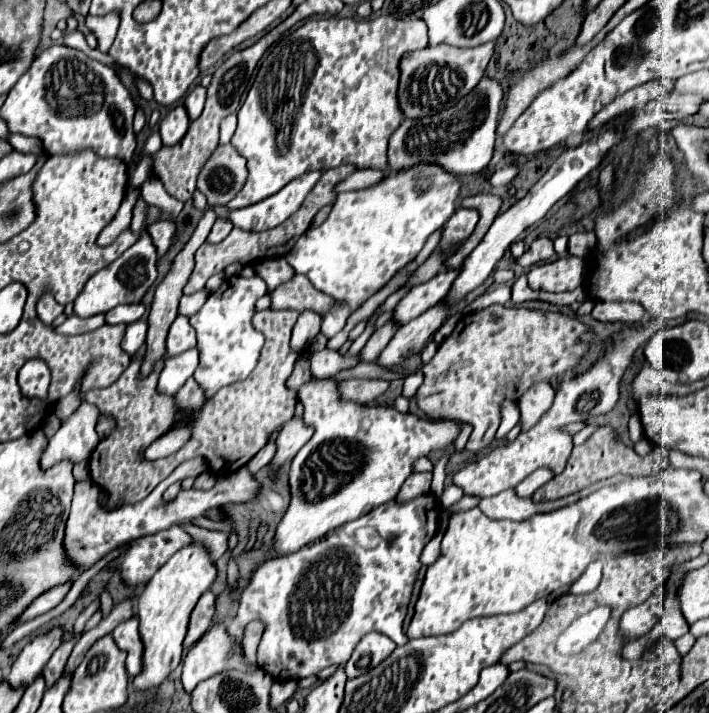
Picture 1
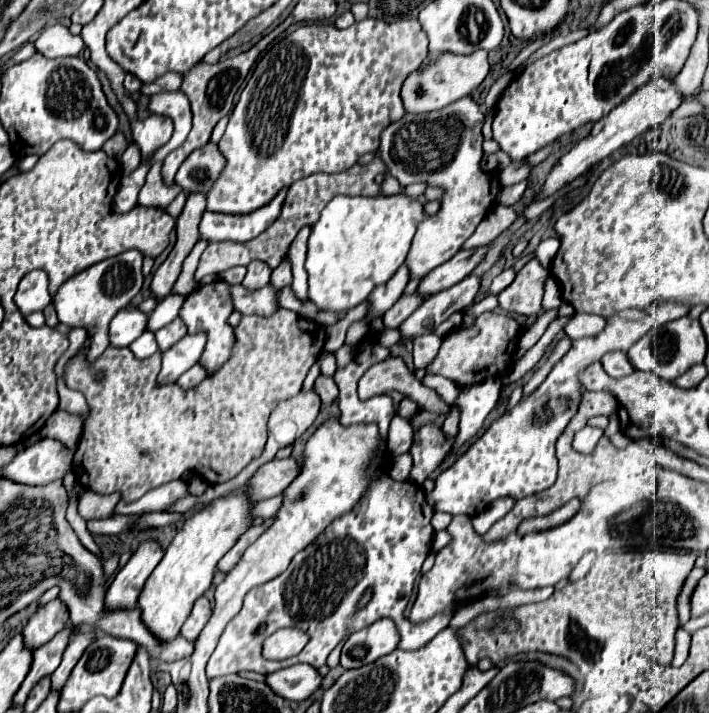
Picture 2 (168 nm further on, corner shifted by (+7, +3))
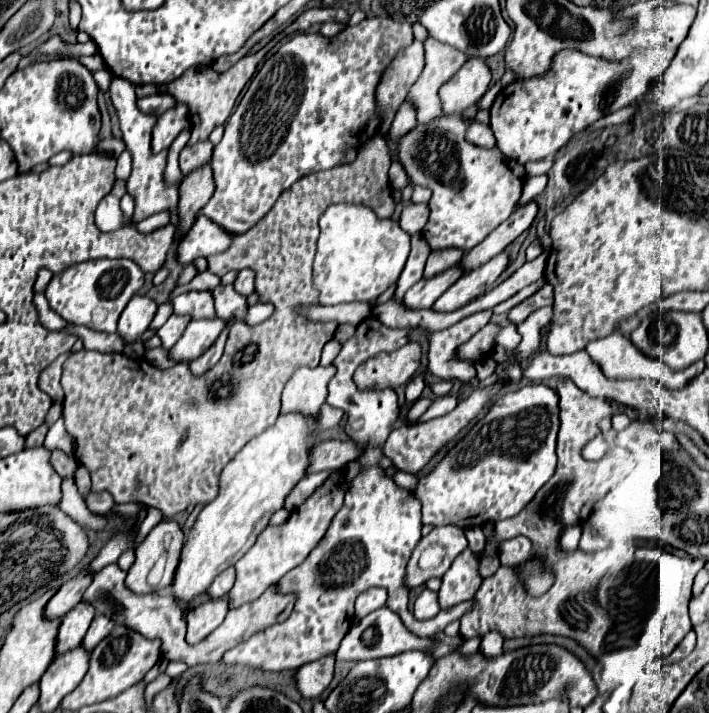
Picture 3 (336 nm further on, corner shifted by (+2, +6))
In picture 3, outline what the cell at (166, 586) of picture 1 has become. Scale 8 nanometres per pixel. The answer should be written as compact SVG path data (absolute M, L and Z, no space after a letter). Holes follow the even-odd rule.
M282 414L276 424L260 436L252 438L220 476L218 496L204 506L194 526L184 538L180 562L170 584L170 594L176 602L190 604L196 596L204 594L212 580L238 562L256 542L256 536L268 526L274 510L282 508L288 492L304 478L308 464L308 450L314 444L316 420L302 414Z

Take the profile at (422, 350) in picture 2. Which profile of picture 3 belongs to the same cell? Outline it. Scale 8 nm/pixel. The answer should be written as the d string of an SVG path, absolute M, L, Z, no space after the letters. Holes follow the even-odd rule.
M416 374L406 386L406 400L414 402L416 398L420 398L422 390L424 390L424 374Z

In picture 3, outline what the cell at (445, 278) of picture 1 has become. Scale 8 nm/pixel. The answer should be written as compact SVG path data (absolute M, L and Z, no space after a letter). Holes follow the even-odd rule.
M530 202L522 208L516 208L514 214L502 222L494 232L490 232L490 236L486 236L480 244L476 244L470 252L464 254L464 258L460 260L460 268L464 272L470 272L478 266L482 266L484 262L492 260L496 254L500 254L512 240L516 240L524 230L528 230L528 226L532 224L534 216L538 212L536 202Z

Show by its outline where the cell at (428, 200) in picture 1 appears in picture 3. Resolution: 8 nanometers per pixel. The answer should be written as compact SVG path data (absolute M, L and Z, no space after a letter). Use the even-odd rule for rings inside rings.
M332 204L320 218L320 238L314 258L314 288L318 290L318 300L324 306L342 302L374 302L384 290L396 284L406 258L410 254L410 236L392 218L378 218L370 206L360 204Z

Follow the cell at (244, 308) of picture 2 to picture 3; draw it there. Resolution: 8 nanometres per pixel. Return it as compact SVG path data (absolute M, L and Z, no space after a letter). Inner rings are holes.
M216 286L212 290L214 294L214 304L216 304L216 314L222 320L244 320L244 312L248 310L246 296L238 296L234 292L234 286Z

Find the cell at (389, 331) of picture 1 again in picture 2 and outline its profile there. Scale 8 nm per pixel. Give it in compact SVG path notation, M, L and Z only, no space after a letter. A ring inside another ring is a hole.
M413 293L413 295L403 295L403 297L383 315L385 327L387 327L387 329L397 329L423 301L425 301L425 297L423 297L423 295L417 295L417 293Z

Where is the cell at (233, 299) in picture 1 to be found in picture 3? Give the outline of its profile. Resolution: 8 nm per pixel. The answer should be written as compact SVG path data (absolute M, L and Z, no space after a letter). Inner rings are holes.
M192 290L176 296L172 300L176 314L188 314L192 318L216 318L214 312L214 298L210 290Z

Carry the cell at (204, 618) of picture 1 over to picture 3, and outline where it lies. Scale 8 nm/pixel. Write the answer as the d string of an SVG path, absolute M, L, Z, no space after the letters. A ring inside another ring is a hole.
M206 600L198 606L194 606L186 614L186 622L188 622L186 640L188 640L188 644L198 644L200 640L204 640L212 630L216 630L222 624L226 614L228 614L226 600Z

